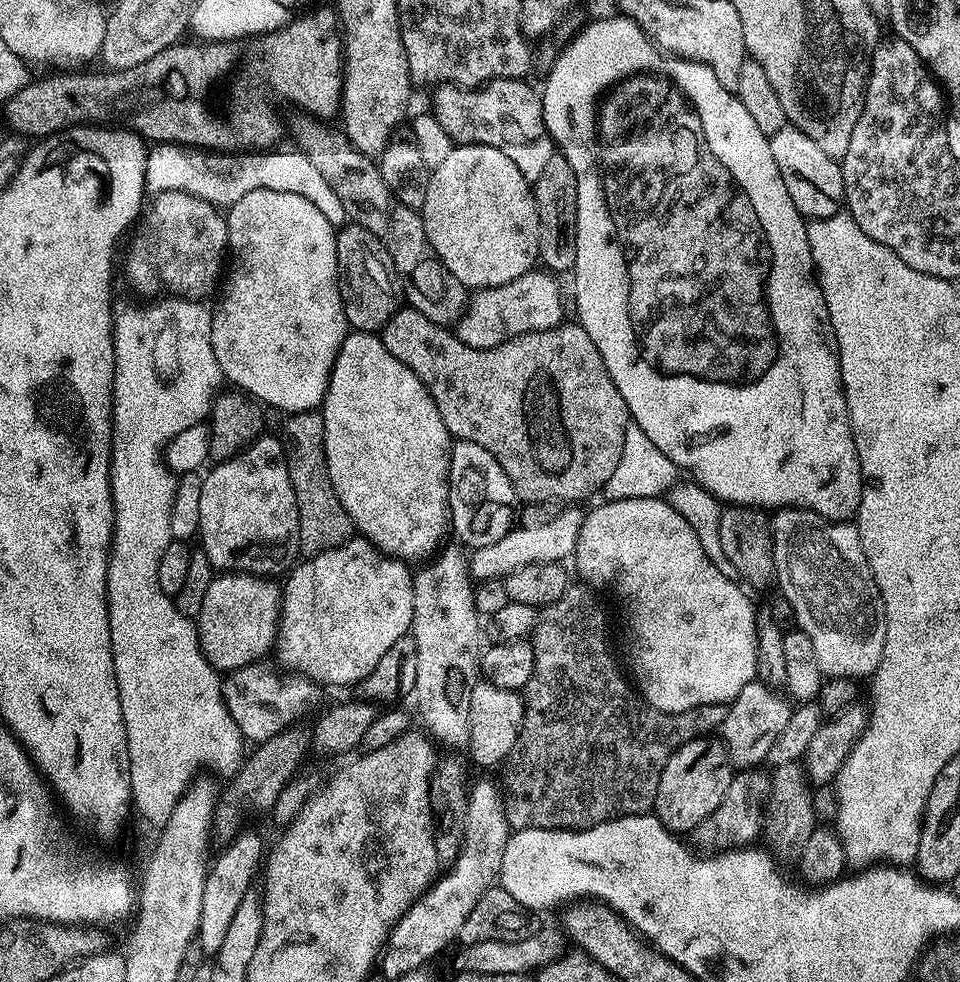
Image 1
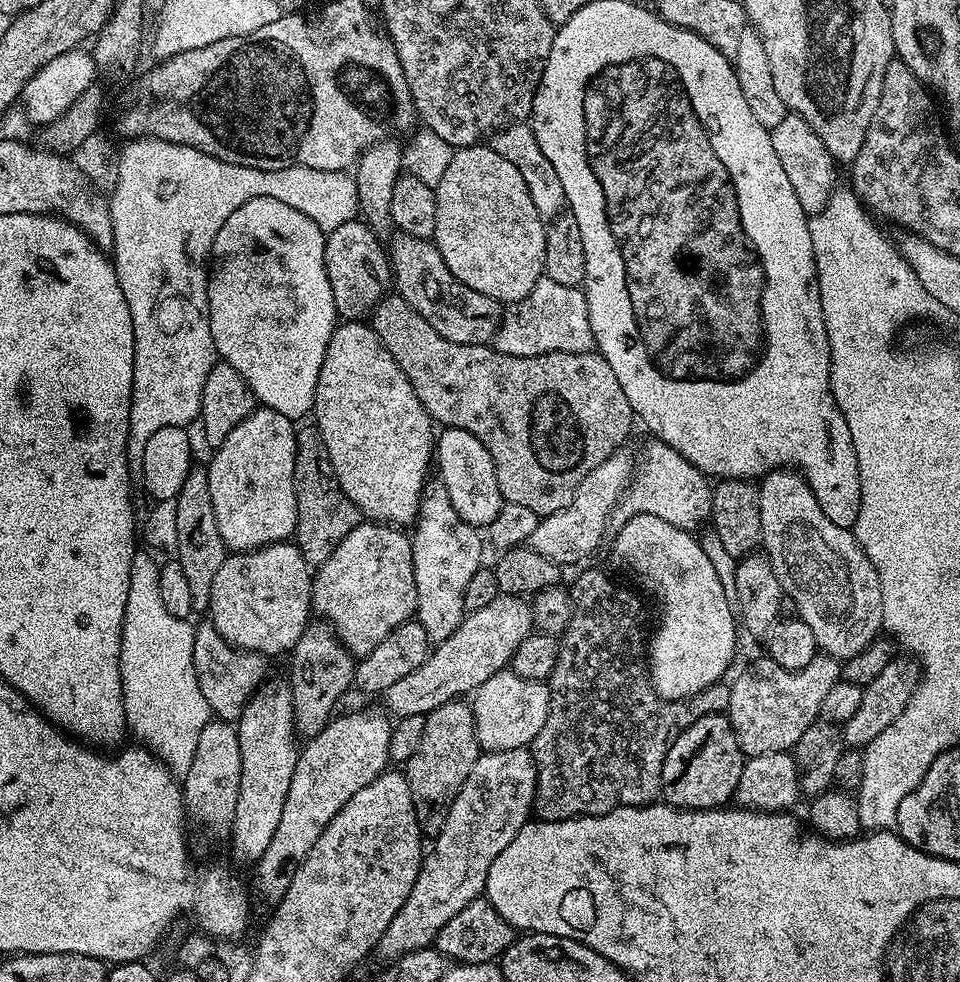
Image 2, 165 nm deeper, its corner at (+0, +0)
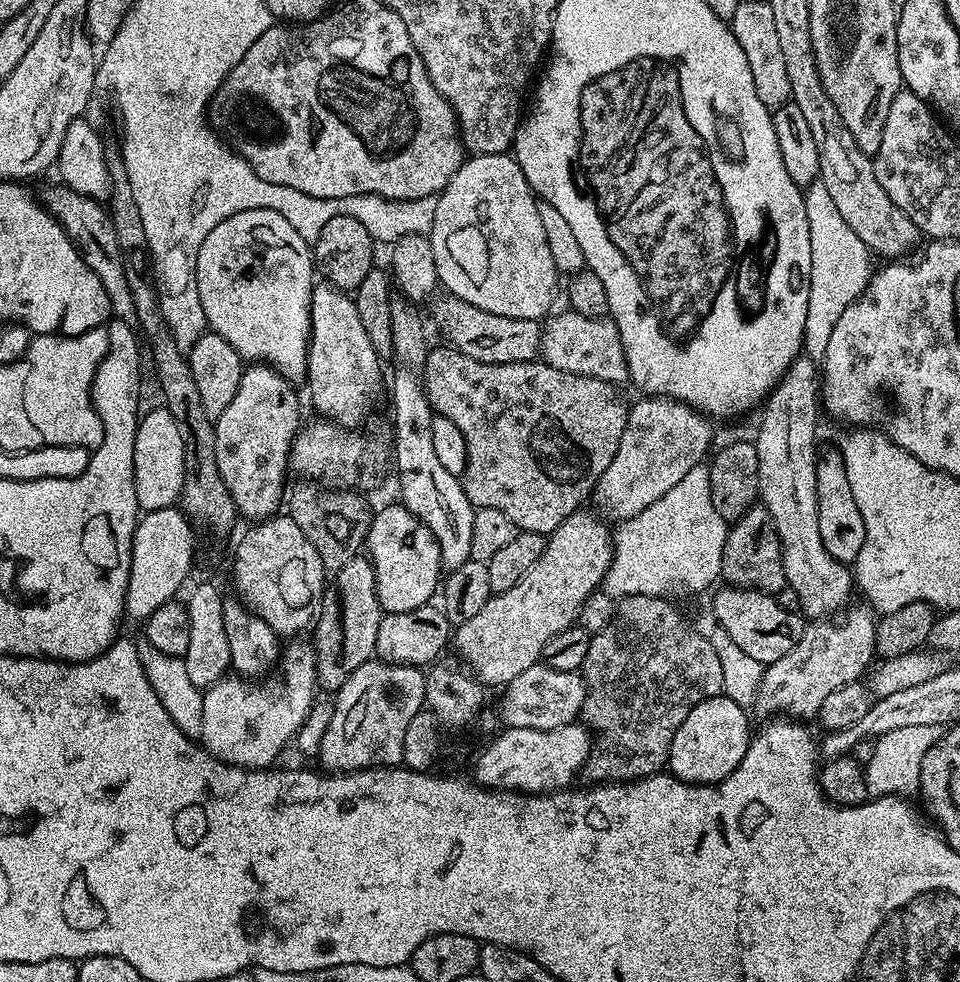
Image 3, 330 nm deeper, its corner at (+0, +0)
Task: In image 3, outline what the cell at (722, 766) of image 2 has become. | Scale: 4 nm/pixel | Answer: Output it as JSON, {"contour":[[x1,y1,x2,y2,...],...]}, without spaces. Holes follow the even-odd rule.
{"contour":[[726,695,706,698,686,714,686,722,678,726,674,742,670,746,667,771,685,784,716,784,724,780,746,758,750,739,749,713,738,702]]}

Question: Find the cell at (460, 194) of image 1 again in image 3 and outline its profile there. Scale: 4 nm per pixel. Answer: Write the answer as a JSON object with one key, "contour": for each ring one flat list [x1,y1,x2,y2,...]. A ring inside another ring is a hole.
{"contour":[[499,152,498,154,486,154,485,156,469,155,465,159,464,163,460,165,460,169,454,174,454,178,450,178,448,185,436,196,434,226,430,233,430,239,434,250,436,279,447,295,462,298,462,302,470,302,470,306,478,306,478,310,490,310,490,314,502,314,506,318,543,321,553,311,552,299,556,296,558,273,554,266,554,258,550,254,550,246,546,243,542,218,538,218,538,197,533,192,532,187,528,185,526,174,522,174,518,162,511,155]]}

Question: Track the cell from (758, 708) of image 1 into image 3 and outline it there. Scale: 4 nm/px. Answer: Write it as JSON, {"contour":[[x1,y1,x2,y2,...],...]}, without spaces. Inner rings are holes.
{"contour":[[852,606,843,613,842,619,844,624,835,624,837,621,832,618,805,623,804,637,794,650,765,667,755,711,768,716,764,718,776,718,781,714,788,718,815,717,829,694,847,684,857,683,871,669,876,656,877,617,873,609]]}

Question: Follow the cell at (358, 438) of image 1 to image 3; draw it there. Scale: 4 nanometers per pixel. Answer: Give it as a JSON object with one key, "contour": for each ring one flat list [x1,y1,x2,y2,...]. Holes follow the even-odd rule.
{"contour":[[320,282,312,289,312,301,310,302,310,330,312,336,308,340,308,374,306,377,306,385,308,384,308,392,312,395,312,404,317,408,321,417,327,418,349,430,355,429,359,420,364,420,368,416,368,411,372,408,372,403,380,396,380,360,381,353,374,350,374,346,370,342,370,334,366,334,362,321,358,319,358,310,356,309,355,299,347,291,334,288,327,282]]}

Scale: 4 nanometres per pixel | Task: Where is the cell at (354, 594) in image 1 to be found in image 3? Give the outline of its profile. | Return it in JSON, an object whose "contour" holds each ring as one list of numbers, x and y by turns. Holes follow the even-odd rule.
{"contour":[[403,503,388,504,372,517,366,552,376,567,376,593,384,612,405,612,429,603,442,584,442,565,436,539]]}

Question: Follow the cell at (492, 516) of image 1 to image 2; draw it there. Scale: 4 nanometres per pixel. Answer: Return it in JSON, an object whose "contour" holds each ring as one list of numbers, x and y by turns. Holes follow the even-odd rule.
{"contour":[[444,428,441,433,434,440,434,464,440,467,438,479,446,486,456,513,473,528,483,529,498,518,498,510,505,503,498,490,498,474,494,474,494,458,490,458,490,450,464,428]]}

